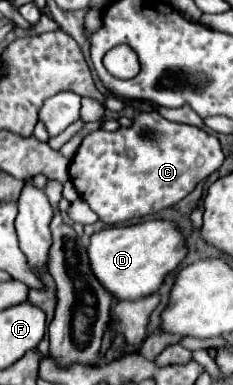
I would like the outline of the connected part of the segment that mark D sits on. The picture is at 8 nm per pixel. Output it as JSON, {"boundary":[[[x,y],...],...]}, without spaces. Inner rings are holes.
{"boundary":[[[146,220],[130,226],[104,228],[90,238],[88,256],[94,274],[116,300],[138,300],[154,294],[164,278],[186,258],[188,246],[180,228],[170,220]]]}

